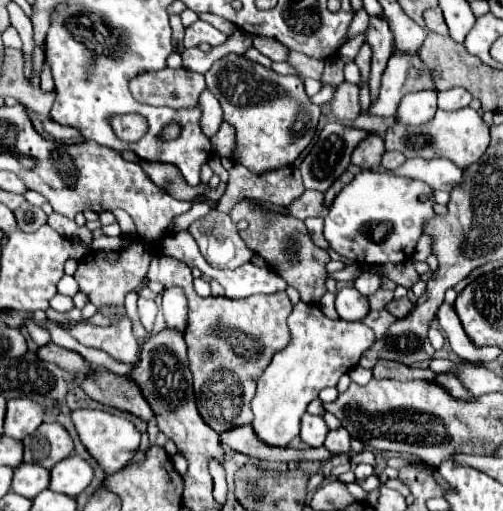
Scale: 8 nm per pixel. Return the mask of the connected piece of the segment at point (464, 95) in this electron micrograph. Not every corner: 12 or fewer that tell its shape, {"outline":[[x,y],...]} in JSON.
{"outline":[[465,88],[437,92],[441,110],[469,106],[471,94]]}

